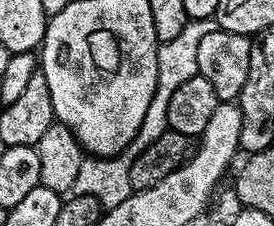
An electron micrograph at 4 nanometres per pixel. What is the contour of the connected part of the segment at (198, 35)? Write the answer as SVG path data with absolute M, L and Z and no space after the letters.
M216 19L190 20L183 31L171 38L171 42L160 42L157 45L157 85L155 86L155 98L151 98L151 106L147 106L147 114L143 117L143 126L139 126L139 134L128 144L118 156L104 158L87 158L83 166L79 166L79 178L75 178L73 192L79 196L90 196L101 203L102 209L108 210L119 206L133 191L131 186L131 162L159 138L159 134L167 131L167 102L171 102L175 90L187 82L187 78L198 75L199 66L199 42L203 42L206 34L218 31Z

